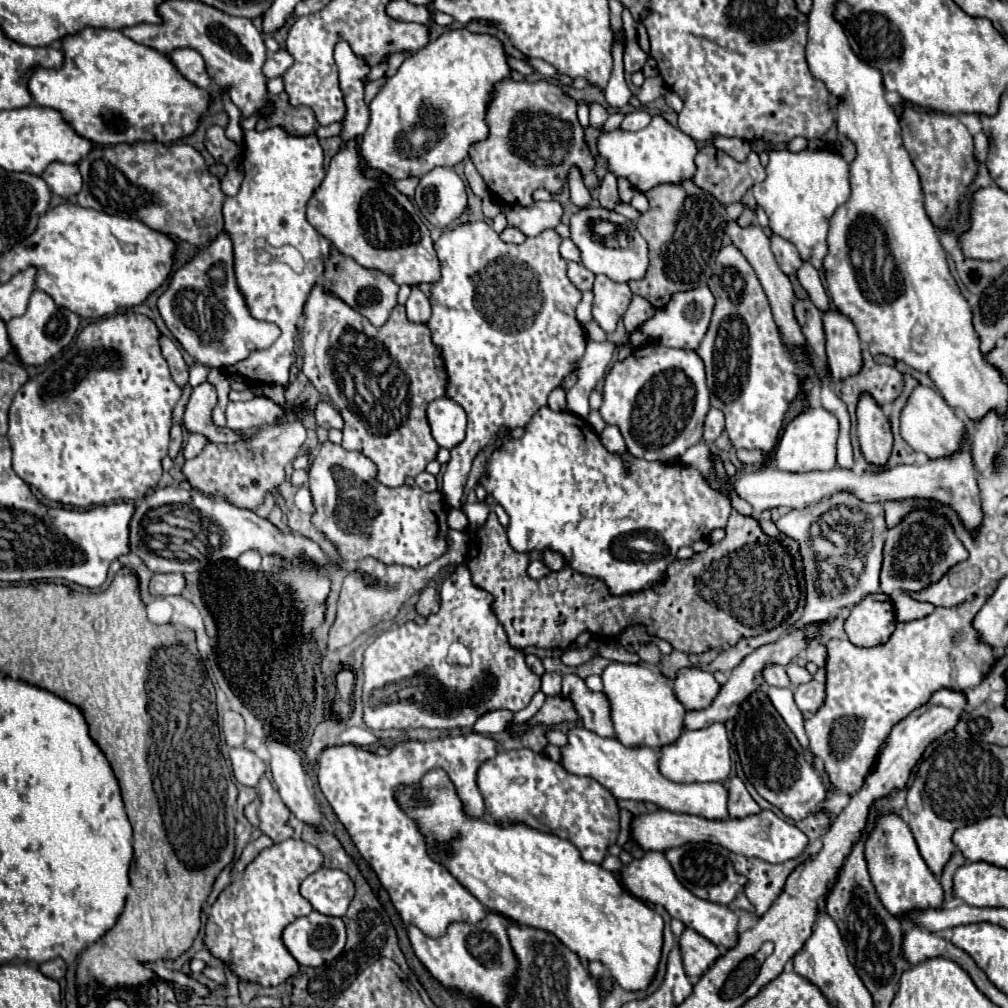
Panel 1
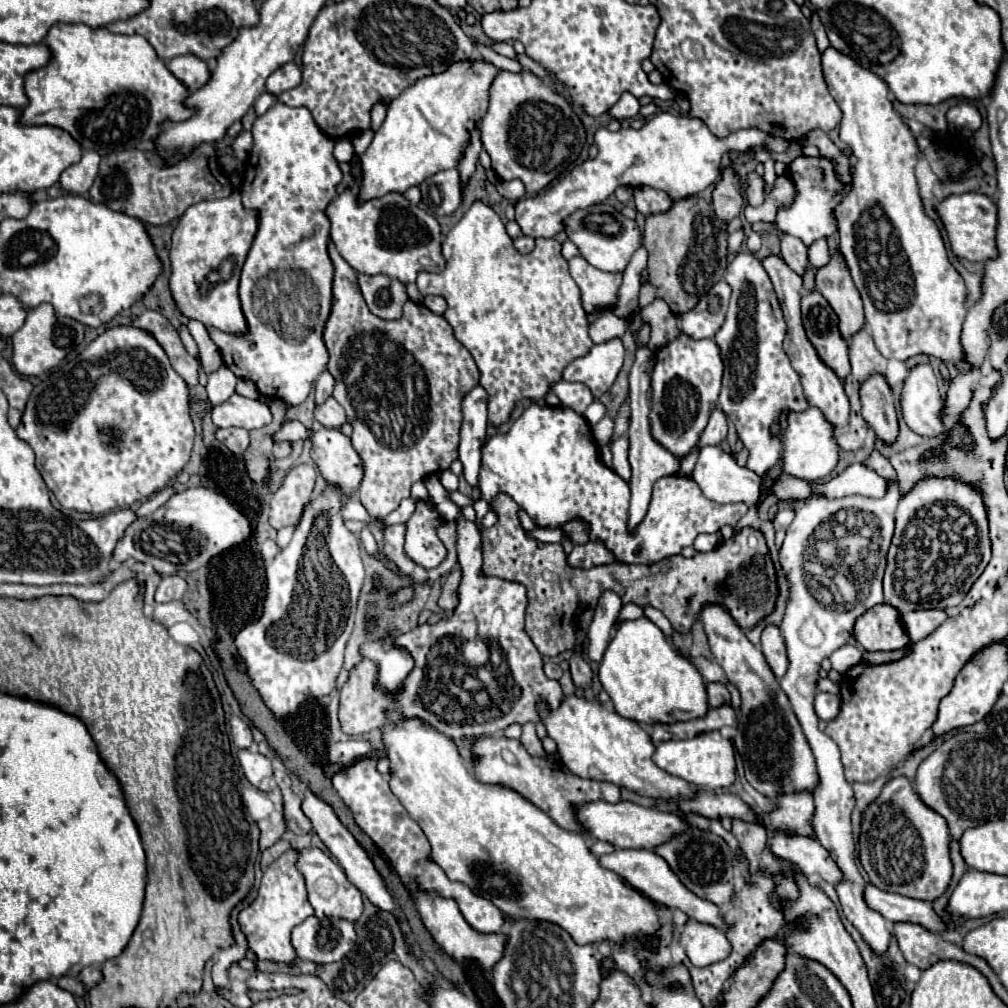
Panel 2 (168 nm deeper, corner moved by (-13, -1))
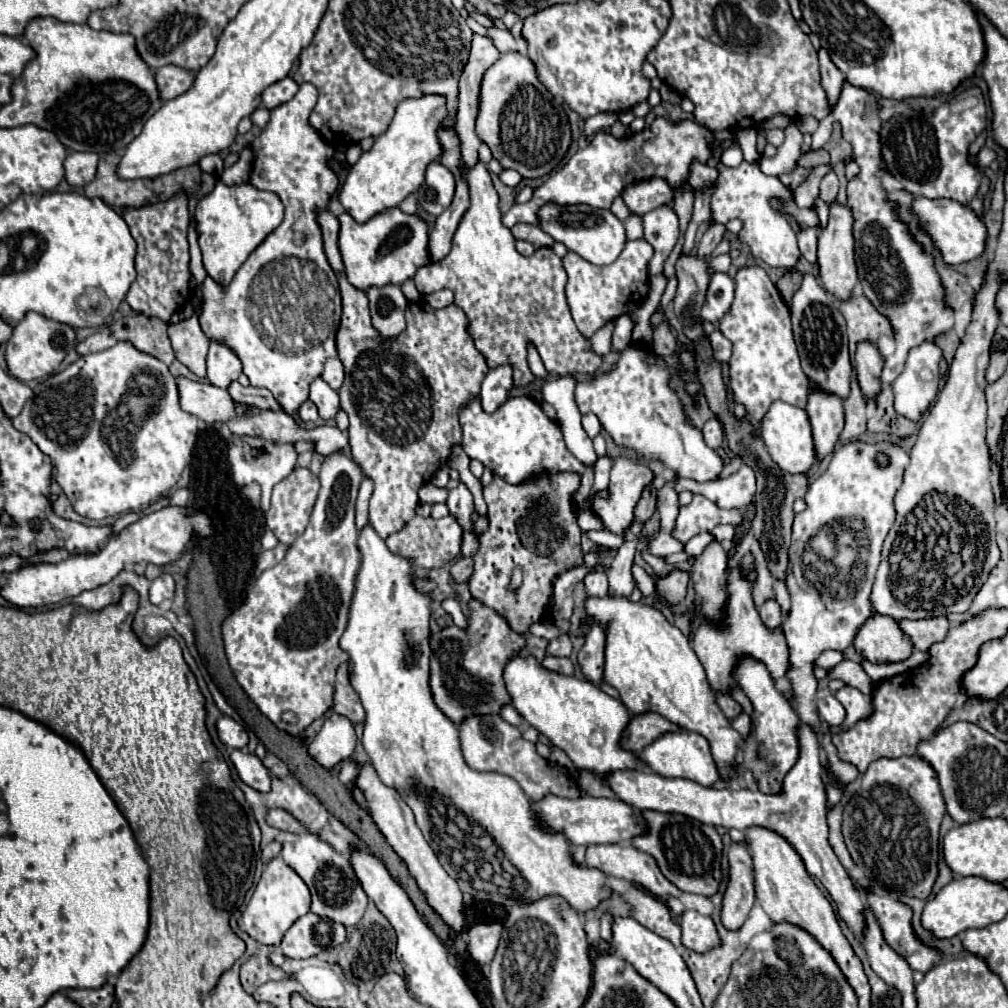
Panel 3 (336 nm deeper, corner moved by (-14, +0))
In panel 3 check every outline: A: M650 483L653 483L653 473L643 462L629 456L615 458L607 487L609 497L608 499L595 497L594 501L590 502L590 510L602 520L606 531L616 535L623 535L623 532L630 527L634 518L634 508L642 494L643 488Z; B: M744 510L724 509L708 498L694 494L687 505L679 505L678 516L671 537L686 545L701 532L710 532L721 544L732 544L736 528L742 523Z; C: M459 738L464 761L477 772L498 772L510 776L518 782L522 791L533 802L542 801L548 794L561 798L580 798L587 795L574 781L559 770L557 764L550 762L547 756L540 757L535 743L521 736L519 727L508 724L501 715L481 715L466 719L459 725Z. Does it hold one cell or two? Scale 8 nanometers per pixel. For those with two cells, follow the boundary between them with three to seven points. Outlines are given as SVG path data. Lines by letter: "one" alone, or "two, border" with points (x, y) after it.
A: one
B: two, border (735, 528), (731, 524), (719, 524), (711, 533)
C: one

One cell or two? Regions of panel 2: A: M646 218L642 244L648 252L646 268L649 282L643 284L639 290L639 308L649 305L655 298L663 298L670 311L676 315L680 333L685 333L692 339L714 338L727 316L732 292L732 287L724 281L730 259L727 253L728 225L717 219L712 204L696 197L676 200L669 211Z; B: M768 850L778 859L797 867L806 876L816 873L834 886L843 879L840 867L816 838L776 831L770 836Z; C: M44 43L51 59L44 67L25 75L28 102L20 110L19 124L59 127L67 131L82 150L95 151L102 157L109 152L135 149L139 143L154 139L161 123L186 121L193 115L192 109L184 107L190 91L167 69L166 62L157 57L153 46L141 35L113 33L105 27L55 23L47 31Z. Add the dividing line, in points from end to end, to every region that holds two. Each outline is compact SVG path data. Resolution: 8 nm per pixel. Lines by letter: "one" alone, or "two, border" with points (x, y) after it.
A: two, border (723, 280), (719, 280), (691, 310), (676, 316)
B: one
C: one

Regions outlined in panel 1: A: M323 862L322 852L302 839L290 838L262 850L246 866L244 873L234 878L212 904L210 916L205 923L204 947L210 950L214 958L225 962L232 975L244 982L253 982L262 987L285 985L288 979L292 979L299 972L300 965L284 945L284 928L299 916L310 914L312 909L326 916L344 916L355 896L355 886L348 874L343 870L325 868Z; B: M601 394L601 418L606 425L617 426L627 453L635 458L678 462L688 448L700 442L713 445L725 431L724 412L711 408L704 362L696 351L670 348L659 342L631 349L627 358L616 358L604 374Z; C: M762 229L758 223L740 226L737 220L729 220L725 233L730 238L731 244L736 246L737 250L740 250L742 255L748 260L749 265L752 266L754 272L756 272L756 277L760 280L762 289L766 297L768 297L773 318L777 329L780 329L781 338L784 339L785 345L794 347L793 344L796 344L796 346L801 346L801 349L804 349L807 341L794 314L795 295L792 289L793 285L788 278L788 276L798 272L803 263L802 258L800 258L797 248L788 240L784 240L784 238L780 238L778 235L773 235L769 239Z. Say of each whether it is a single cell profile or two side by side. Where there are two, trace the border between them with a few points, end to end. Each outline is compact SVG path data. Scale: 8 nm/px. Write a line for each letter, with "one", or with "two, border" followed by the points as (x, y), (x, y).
A: two, border (323, 867), (310, 873), (299, 884), (298, 888), (299, 893), (313, 908)
B: two, border (711, 408), (703, 421), (703, 441)
C: two, border (769, 239), (771, 253), (778, 267), (787, 276)

